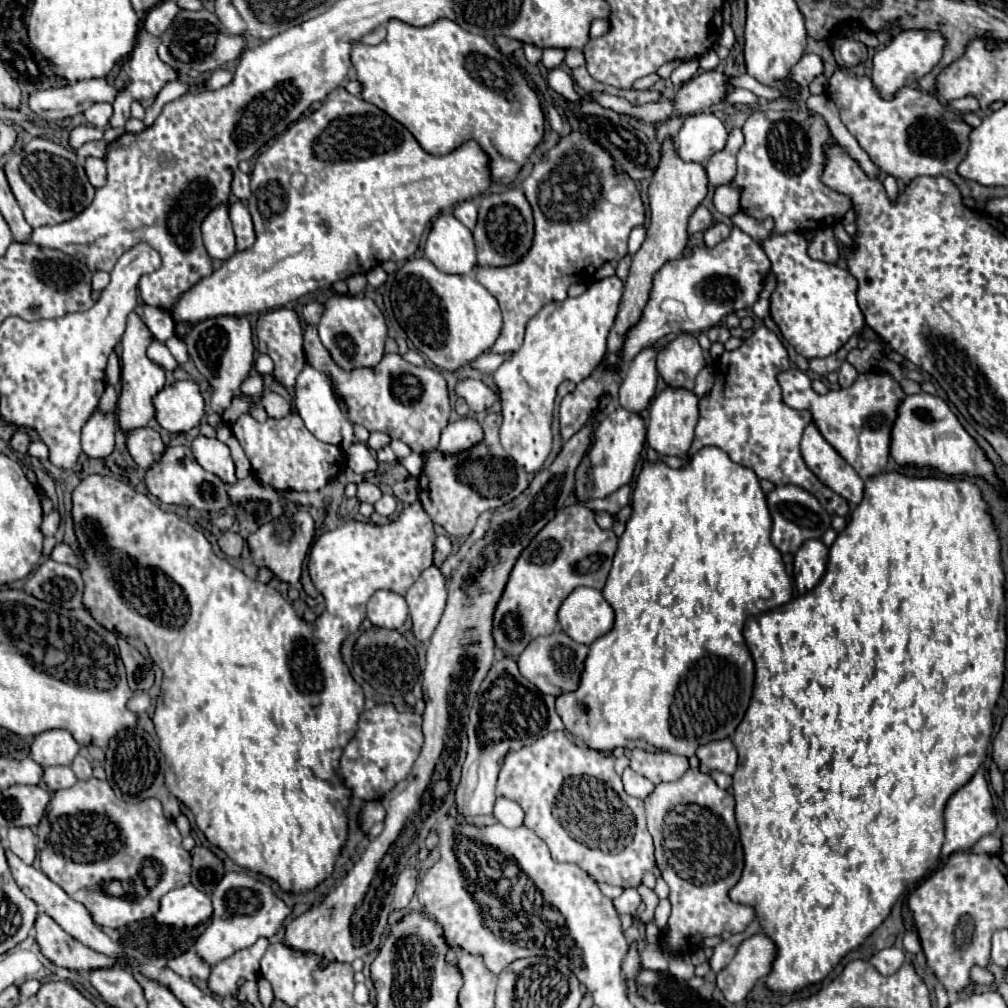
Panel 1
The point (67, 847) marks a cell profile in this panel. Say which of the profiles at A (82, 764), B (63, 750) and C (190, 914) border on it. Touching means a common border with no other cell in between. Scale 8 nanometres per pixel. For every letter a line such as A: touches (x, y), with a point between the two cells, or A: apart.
A: touches (85, 779)
B: apart
C: touches (165, 894)

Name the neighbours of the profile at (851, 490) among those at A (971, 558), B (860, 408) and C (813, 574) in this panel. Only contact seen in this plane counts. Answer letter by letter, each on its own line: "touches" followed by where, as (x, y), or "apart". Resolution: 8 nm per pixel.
A: touches (863, 494)
B: touches (836, 451)
C: apart

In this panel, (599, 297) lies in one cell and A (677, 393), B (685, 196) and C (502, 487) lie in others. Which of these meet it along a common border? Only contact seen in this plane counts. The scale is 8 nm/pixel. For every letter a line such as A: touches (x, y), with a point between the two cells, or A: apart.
A: apart
B: touches (613, 320)
C: touches (505, 450)

